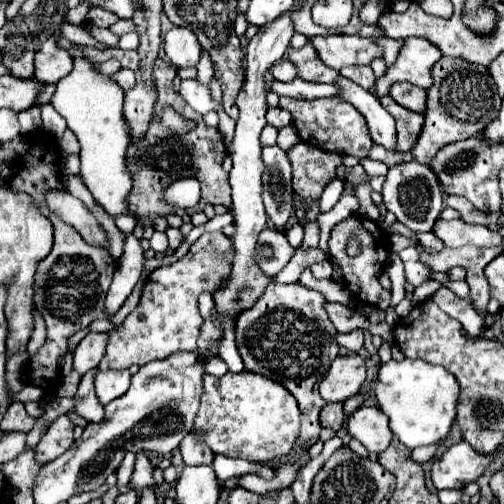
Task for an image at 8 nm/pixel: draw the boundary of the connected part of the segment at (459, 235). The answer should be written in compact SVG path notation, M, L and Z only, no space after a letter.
M437 220L433 234L437 238L443 240L443 244L447 244L449 248L459 248L459 246L499 246L501 244L501 236L497 236L497 232L477 226L477 224L467 224L463 220Z

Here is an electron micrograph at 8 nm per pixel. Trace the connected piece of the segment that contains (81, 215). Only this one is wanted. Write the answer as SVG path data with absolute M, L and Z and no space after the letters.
M49 192L47 194L49 208L67 224L79 230L79 234L87 240L87 244L101 246L107 250L107 234L103 226L95 220L95 216L85 208L85 204L71 194L65 192Z

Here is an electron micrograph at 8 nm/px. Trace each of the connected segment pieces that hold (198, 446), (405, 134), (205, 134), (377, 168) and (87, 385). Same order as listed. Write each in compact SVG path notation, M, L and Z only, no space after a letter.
M195 432L185 436L179 450L181 450L183 462L187 466L197 466L197 464L207 464L209 466L209 464L213 464L213 450L207 444L201 444L201 440L197 440Z
M383 96L381 104L397 120L397 148L409 152L417 142L417 132L421 132L421 120L425 120L425 116L401 108L391 96Z
M153 118L149 132L133 140L127 150L127 166L133 174L133 190L129 194L129 210L137 216L165 216L167 212L179 212L179 208L171 206L163 198L165 186L169 186L177 178L197 178L201 184L201 200L197 204L197 210L201 210L205 204L223 204L231 206L231 188L229 188L229 174L221 168L223 160L227 156L223 136L217 128L205 126L201 118L197 118L197 126L187 132L185 136L177 136L169 128L161 124L161 118Z
M363 158L363 160L361 160L361 166L365 168L365 172L367 172L369 176L385 176L387 170L389 170L383 162L375 162L375 160L369 160L369 158Z
M99 368L89 370L83 376L83 380L79 384L79 390L75 394L75 408L73 408L75 414L79 414L81 418L85 418L89 422L99 422L103 418L103 414L105 414L103 406L99 404L99 400L95 396L95 384L93 384L95 372L99 372Z

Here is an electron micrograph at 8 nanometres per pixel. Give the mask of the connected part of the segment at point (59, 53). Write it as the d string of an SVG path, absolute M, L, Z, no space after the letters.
M45 40L35 52L35 78L43 84L57 84L73 68L73 60L65 50L59 50L51 40Z

